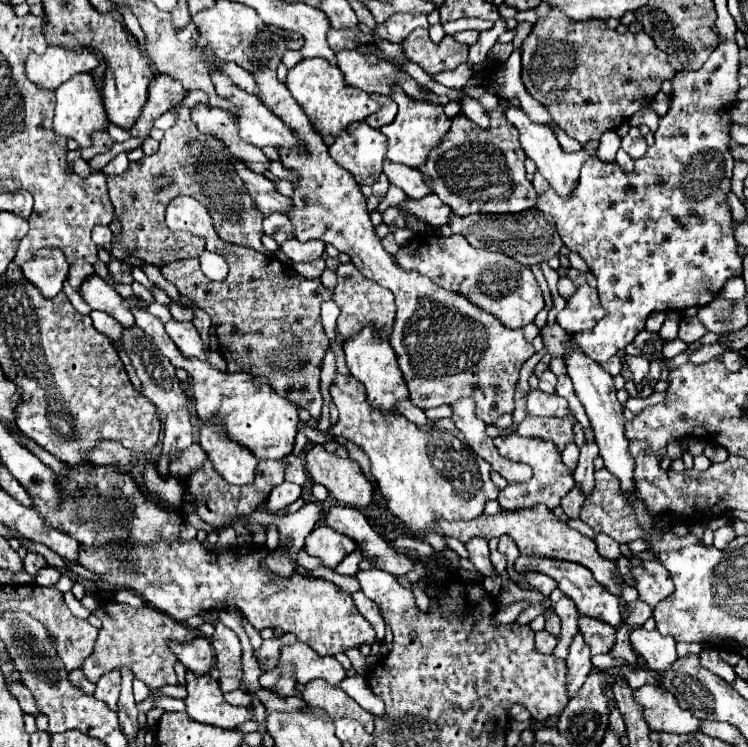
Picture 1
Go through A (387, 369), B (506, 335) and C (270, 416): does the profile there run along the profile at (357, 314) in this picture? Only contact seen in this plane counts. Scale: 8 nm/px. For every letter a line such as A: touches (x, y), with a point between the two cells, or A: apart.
A: touches (374, 331)
B: touches (381, 286)
C: apart

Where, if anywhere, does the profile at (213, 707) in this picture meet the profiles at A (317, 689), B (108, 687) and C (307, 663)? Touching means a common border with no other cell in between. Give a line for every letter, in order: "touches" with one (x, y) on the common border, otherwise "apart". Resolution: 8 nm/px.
A: apart
B: apart
C: apart

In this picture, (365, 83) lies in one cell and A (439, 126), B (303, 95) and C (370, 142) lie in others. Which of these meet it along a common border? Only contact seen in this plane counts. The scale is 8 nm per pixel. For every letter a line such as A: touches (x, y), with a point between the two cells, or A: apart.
A: touches (407, 95)
B: touches (350, 84)
C: apart

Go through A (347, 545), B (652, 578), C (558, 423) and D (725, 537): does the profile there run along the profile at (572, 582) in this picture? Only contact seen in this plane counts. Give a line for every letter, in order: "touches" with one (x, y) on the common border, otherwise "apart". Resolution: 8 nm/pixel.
A: apart
B: apart
C: apart
D: apart

